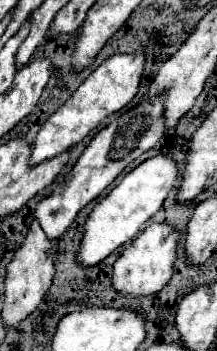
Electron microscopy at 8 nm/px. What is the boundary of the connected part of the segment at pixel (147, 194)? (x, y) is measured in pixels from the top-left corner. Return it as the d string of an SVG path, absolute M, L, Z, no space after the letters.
M156 155L132 169L88 215L84 235L76 251L76 263L84 269L104 261L114 249L132 241L142 225L162 207L166 195L176 185L176 161L170 155Z

